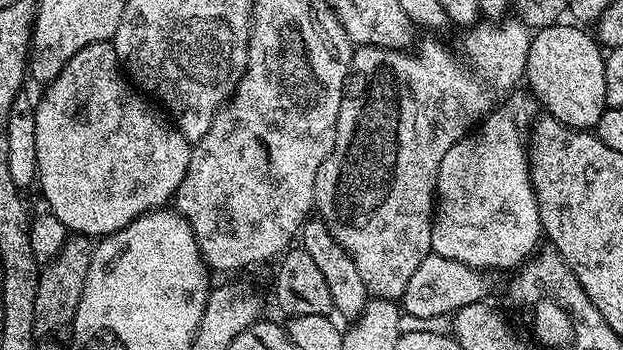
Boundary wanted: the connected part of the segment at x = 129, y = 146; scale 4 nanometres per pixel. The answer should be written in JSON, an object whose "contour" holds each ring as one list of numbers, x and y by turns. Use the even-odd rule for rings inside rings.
{"contour":[[108,41,85,45,85,49,73,53,73,57,69,57,69,61,61,69,61,73,57,78,53,82,46,84,44,91,47,92,40,99,37,99,35,103,35,116,37,117,37,169,39,170,37,187,43,190,44,201,51,206,48,207,50,214,57,216,66,225,68,232,88,237,112,235,128,227,133,220,141,217,147,211,157,211,166,208,174,200,175,191,185,177,185,169,189,169,192,144,187,142,178,127,171,122,170,118,158,106,152,105,138,90,133,89,117,57,114,42]]}

